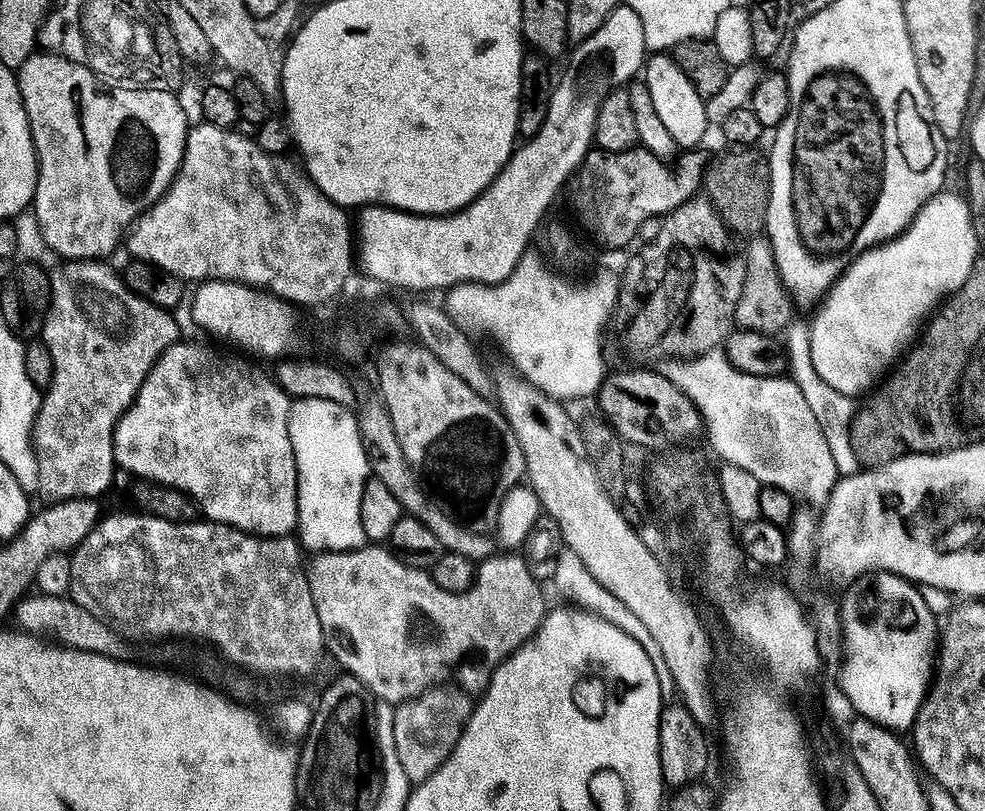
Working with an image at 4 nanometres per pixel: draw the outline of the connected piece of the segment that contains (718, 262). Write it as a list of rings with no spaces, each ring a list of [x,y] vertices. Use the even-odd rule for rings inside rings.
[[[689,198],[685,204],[678,206],[673,212],[669,212],[667,216],[659,221],[660,229],[656,232],[656,237],[645,246],[641,252],[636,252],[628,260],[628,265],[624,268],[624,276],[619,277],[620,292],[616,295],[616,307],[613,308],[612,319],[607,333],[607,341],[610,342],[609,353],[623,356],[625,363],[636,366],[645,365],[648,360],[667,361],[669,358],[691,358],[701,356],[703,352],[710,352],[719,349],[728,333],[733,331],[736,322],[736,307],[738,306],[738,298],[742,298],[742,282],[746,278],[746,266],[744,265],[744,253],[738,247],[737,237],[728,231],[728,227],[724,225],[724,219],[717,212],[716,207],[712,205],[712,201],[707,198]]]

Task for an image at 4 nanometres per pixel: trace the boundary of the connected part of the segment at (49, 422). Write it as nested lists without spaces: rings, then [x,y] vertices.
[[[69,260],[61,263],[61,268],[51,269],[52,278],[52,301],[48,307],[48,317],[44,323],[42,339],[44,345],[50,350],[50,358],[54,358],[54,378],[50,386],[43,393],[40,401],[40,409],[36,415],[36,423],[32,426],[32,438],[36,445],[36,456],[40,459],[40,478],[43,491],[52,495],[53,501],[73,500],[79,496],[91,496],[93,498],[103,497],[103,492],[112,484],[112,475],[118,472],[116,462],[116,450],[112,444],[112,435],[116,430],[116,424],[122,418],[122,414],[134,402],[142,382],[150,374],[152,363],[170,347],[181,339],[180,328],[176,325],[176,320],[171,311],[167,308],[159,308],[146,298],[134,294],[124,284],[124,277],[119,271],[107,268],[107,263],[97,262],[96,260]]]

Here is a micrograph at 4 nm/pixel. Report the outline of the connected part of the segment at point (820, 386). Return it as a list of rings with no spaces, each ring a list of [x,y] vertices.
[[[800,318],[793,319],[784,331],[785,352],[788,358],[788,374],[802,392],[821,427],[825,441],[829,445],[830,454],[833,455],[837,475],[839,477],[852,476],[860,470],[860,463],[853,452],[853,446],[849,441],[849,427],[852,425],[853,414],[856,409],[853,397],[841,394],[832,386],[822,381],[815,370],[810,357],[810,334],[811,325]]]

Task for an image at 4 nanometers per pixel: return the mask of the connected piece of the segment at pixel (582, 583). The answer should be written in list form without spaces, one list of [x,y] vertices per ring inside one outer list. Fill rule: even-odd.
[[[565,551],[564,557],[558,562],[554,587],[568,599],[565,601],[571,602],[575,607],[582,608],[586,612],[592,612],[598,618],[602,618],[614,626],[618,626],[618,630],[622,630],[622,634],[630,634],[630,638],[634,638],[634,642],[638,642],[638,646],[642,646],[642,650],[646,650],[646,655],[649,656],[650,663],[654,666],[654,674],[658,674],[661,701],[672,702],[677,699],[678,693],[674,686],[674,678],[670,675],[670,669],[663,658],[662,650],[656,645],[648,627],[623,602],[614,598],[614,594],[610,594],[610,590],[598,586],[598,581],[592,577],[590,570],[586,570],[586,566],[582,566],[582,558],[578,558],[578,554]]]

